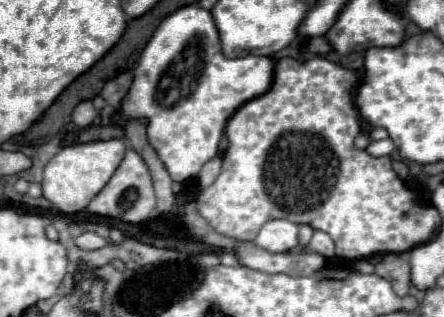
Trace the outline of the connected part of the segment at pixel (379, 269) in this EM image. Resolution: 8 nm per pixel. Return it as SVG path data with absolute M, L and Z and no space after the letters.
M390 254L376 264L376 274L382 278L392 278L390 284L396 294L404 296L410 290L410 262L402 256Z

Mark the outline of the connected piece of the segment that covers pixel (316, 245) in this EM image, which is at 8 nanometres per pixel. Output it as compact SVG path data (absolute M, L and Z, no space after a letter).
M316 230L312 240L310 240L310 252L318 252L324 258L332 258L334 256L334 242L332 242L332 238L328 238L328 234Z

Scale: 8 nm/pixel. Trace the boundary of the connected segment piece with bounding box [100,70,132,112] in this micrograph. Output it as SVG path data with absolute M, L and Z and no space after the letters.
M126 70L122 74L118 74L116 78L108 80L100 92L100 96L104 98L104 102L108 106L114 108L114 112L120 112L120 106L122 106L122 100L124 100L124 94L128 92L128 86L132 84L132 72Z

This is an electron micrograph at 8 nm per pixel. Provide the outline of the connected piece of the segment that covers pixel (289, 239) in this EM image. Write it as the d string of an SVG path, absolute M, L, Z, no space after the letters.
M270 220L262 226L254 244L268 252L288 252L298 246L298 224L290 220Z

